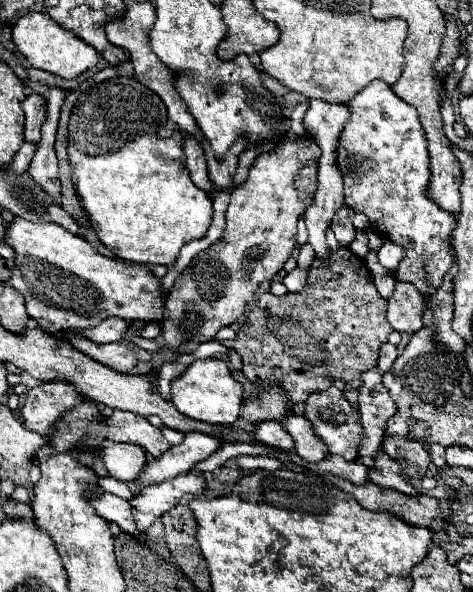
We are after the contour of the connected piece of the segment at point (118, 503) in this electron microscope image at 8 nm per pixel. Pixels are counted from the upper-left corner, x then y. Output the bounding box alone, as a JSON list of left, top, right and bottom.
[91,492,145,540]

